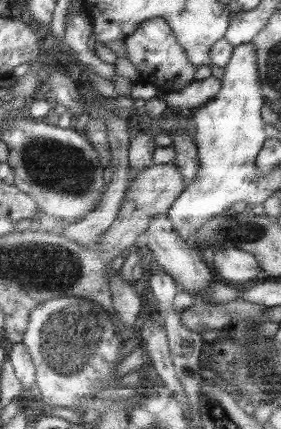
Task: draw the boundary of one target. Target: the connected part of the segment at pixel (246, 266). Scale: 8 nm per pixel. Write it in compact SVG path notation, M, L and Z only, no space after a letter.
M218 247L214 254L211 267L223 278L223 282L236 282L241 286L259 280L261 266L253 254L235 247Z

